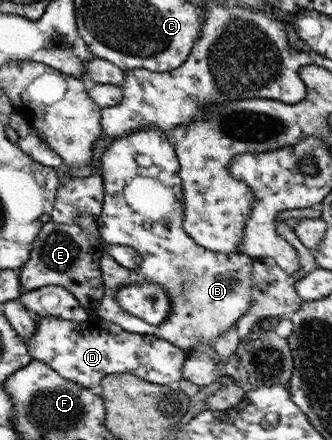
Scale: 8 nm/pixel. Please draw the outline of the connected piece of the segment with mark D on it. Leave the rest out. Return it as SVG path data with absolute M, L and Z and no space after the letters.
M34 315L36 332L25 341L32 359L44 361L68 381L86 389L99 390L103 377L131 373L137 378L158 384L176 385L183 378L187 353L180 346L154 335L124 331L119 325L100 318L70 322L56 316Z

